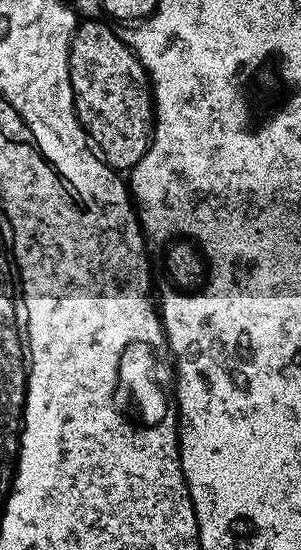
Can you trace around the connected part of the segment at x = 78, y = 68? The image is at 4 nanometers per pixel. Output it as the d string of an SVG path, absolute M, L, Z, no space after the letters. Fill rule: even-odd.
M98 18L83 19L74 30L69 46L69 78L72 84L74 110L84 127L87 137L100 153L103 161L119 172L134 168L143 158L153 133L154 105L153 89L146 69L140 64L130 47L123 41L121 35Z

